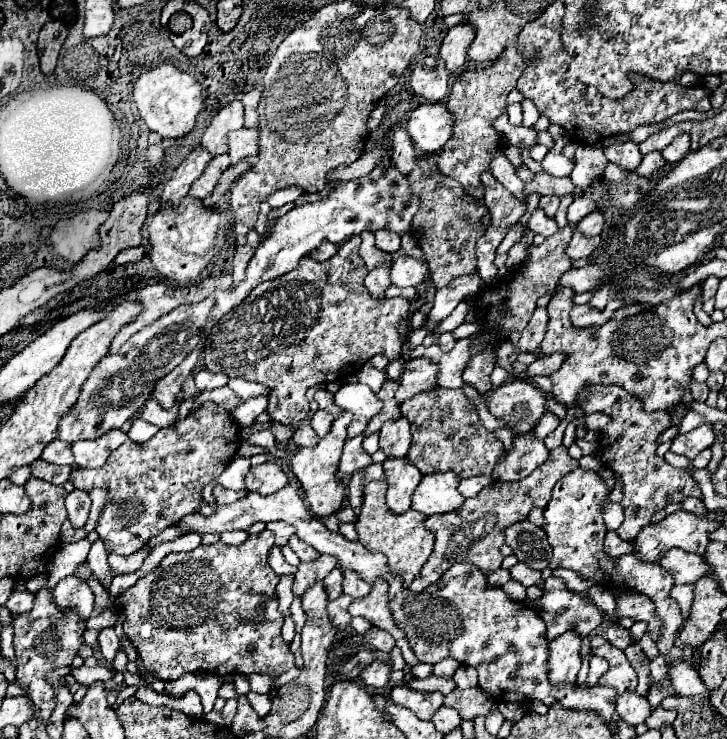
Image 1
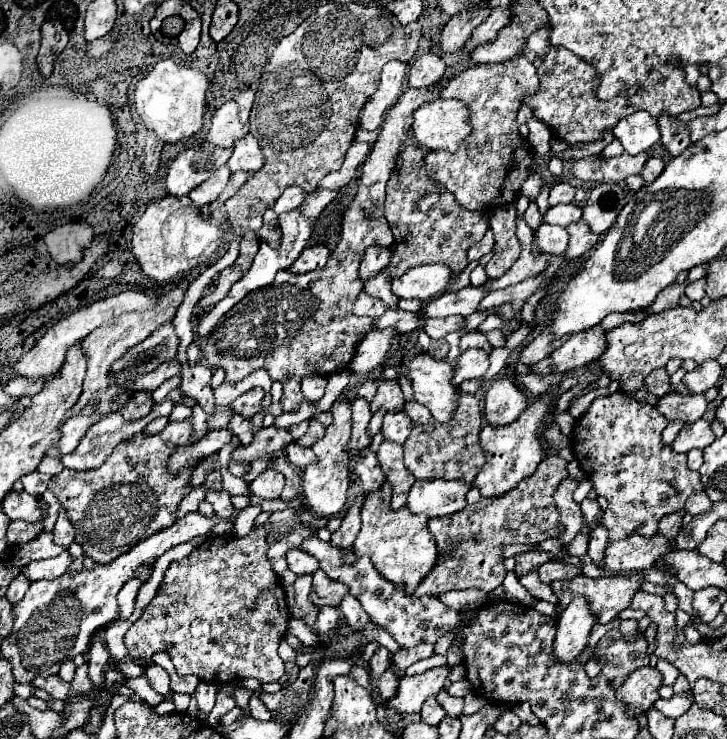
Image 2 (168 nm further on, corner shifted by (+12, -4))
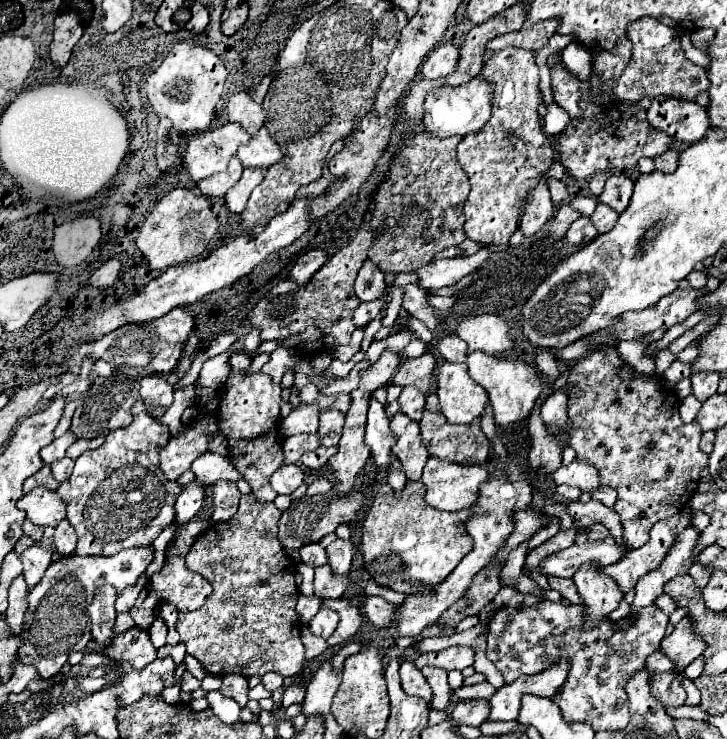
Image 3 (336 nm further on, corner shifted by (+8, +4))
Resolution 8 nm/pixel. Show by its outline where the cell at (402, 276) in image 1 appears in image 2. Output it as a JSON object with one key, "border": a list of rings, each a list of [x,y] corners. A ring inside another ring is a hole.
{"border":[[[426,264],[410,268],[402,278],[392,280],[392,292],[400,298],[418,298],[422,302],[446,290],[452,272],[444,264]]]}

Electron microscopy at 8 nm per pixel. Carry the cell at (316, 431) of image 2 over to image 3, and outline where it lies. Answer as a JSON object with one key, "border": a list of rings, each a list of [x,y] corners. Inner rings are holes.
{"border":[[[298,434],[284,440],[284,464],[296,464],[304,452],[316,450],[320,446],[318,434]]]}

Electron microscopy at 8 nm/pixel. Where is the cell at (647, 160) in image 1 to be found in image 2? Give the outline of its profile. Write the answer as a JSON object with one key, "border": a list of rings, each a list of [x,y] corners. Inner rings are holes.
{"border":[[[650,158],[642,170],[642,178],[646,180],[646,184],[650,184],[652,180],[656,180],[656,176],[660,176],[660,172],[664,170],[664,160],[660,158]]]}

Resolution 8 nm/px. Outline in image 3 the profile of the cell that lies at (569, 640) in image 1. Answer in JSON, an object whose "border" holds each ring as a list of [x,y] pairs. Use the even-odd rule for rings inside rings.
{"border":[[[586,566],[580,568],[574,576],[580,598],[584,598],[584,620],[582,630],[592,630],[600,624],[602,618],[608,618],[610,612],[618,608],[618,602],[624,598],[620,588],[610,576],[600,576],[598,568]]]}

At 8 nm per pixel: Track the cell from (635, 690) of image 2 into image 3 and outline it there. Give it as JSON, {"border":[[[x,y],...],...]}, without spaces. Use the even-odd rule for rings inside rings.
{"border":[[[684,616],[674,632],[660,642],[660,652],[670,662],[674,662],[674,672],[682,672],[692,660],[700,656],[700,652],[704,652],[704,642],[692,632],[688,616]]]}

